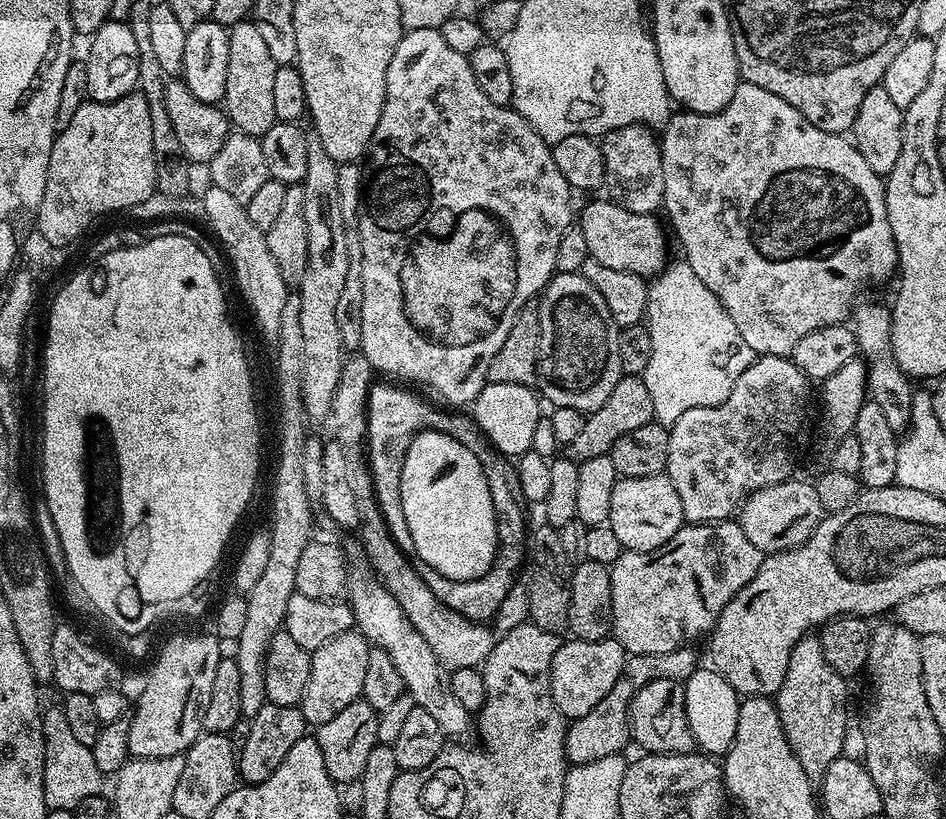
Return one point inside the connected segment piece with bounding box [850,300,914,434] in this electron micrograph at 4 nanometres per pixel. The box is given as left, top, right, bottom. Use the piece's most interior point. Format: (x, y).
(891, 389)

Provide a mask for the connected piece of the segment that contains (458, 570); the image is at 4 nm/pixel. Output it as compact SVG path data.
M425 430L410 442L402 462L402 514L406 514L406 526L410 526L410 538L414 538L415 559L420 564L430 566L439 576L445 576L451 580L473 580L484 576L486 570L490 570L490 566L496 560L496 515L494 514L490 486L486 482L486 474L482 470L478 458L474 458L474 454L470 454L470 450L466 450L466 446L462 446L462 442L450 438L444 432Z

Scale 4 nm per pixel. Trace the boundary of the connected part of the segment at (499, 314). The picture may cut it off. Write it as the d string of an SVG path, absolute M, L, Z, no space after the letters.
M436 26L409 28L400 37L398 50L394 50L394 58L390 58L390 66L386 66L386 98L362 167L364 181L360 187L358 210L362 242L362 342L359 351L377 373L385 372L388 375L385 377L409 385L421 384L433 392L431 395L441 405L452 410L463 409L463 404L464 407L471 405L488 383L490 362L494 354L502 350L502 342L506 342L510 330L516 325L518 313L525 304L539 297L556 272L558 241L574 223L574 190L558 171L550 145L532 129L526 118L516 113L515 108L498 106L478 90L478 81L474 78L474 70L470 70L468 57L453 50Z

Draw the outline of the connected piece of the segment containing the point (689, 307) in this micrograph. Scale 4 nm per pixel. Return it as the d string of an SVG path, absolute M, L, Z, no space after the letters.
M683 258L674 260L665 263L664 267L660 269L660 275L655 277L648 286L646 327L650 334L652 349L650 350L650 362L646 366L642 377L646 382L646 390L650 390L650 402L654 402L655 423L665 426L672 425L680 415L686 414L686 410L694 410L698 406L718 406L721 404L730 394L730 390L734 390L734 382L738 382L738 374L742 374L742 370L746 370L746 366L750 366L754 359L754 353L750 350L750 346L746 346L746 342L742 342L742 334L738 334L738 326L734 326L730 314L726 314L722 302L718 302L718 298L712 293L710 286L706 286L706 282L702 282L702 278L698 278L698 274L694 274L694 270L690 270L687 260Z

